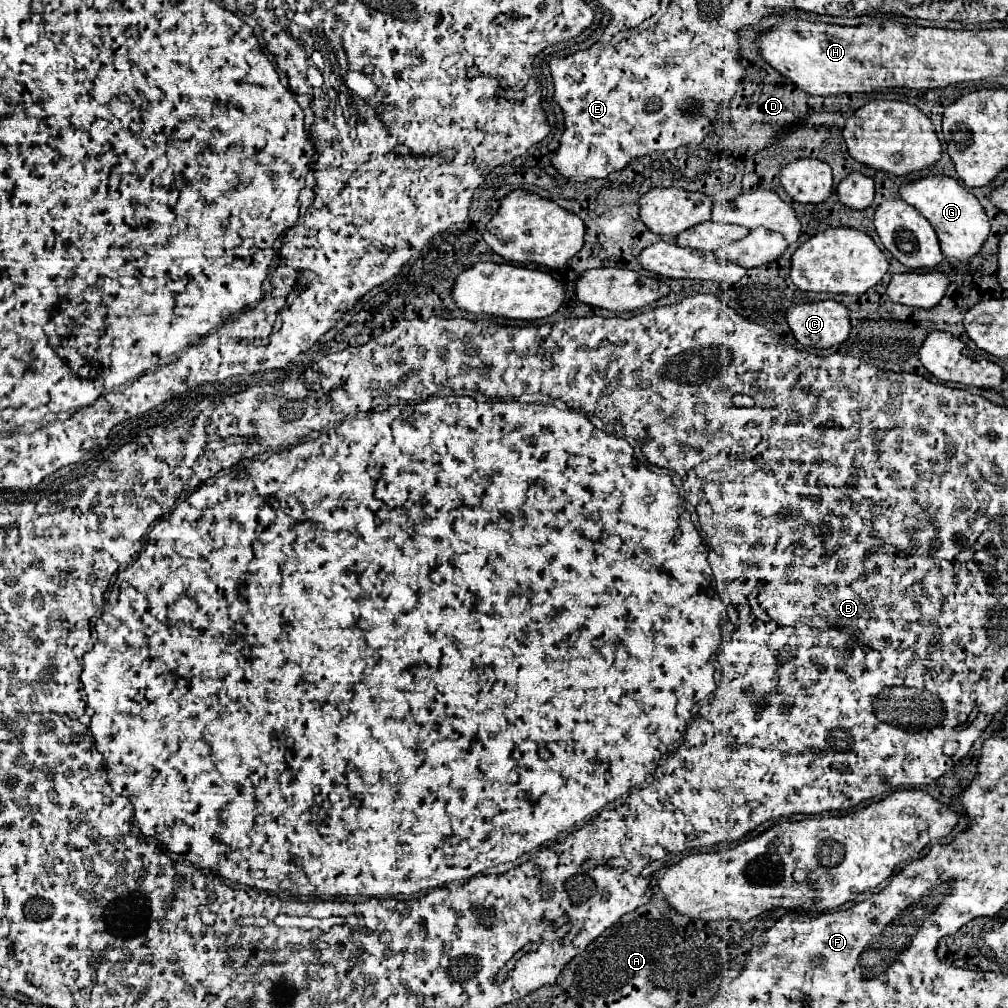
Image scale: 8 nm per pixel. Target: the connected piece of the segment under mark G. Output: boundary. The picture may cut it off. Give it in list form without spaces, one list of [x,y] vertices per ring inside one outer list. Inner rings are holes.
[[[928,175],[928,177],[920,177],[916,181],[902,183],[900,197],[908,205],[918,209],[930,221],[930,225],[934,227],[934,231],[940,239],[942,253],[950,261],[952,259],[968,261],[974,253],[980,251],[982,243],[986,241],[986,237],[990,233],[990,223],[988,223],[988,217],[986,217],[980,201],[952,177]]]

